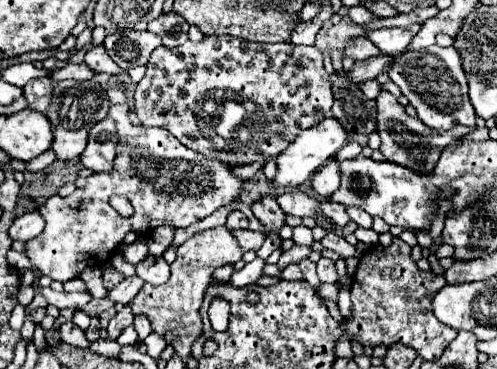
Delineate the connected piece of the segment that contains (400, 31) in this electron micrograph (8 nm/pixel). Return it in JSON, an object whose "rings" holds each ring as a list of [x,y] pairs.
{"rings":[[[417,24],[411,26],[411,30],[409,30],[409,28],[379,28],[379,30],[367,30],[365,36],[367,36],[381,52],[397,56],[397,54],[401,54],[401,52],[407,48],[407,44],[411,42],[413,34],[417,34],[419,28],[421,28],[421,26],[417,26]]]}

